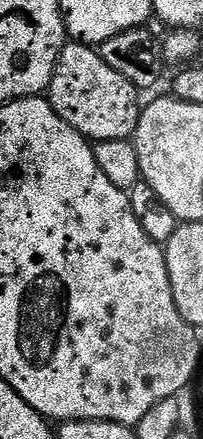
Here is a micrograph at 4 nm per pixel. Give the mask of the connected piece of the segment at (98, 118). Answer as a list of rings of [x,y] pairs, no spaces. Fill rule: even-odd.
[[[77,42],[67,43],[62,49],[48,89],[48,99],[56,114],[91,142],[131,139],[140,115],[138,96],[140,90],[132,86],[124,74],[116,74],[116,70],[104,62],[101,51]]]

